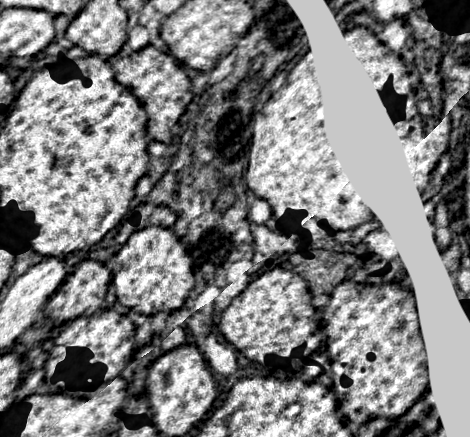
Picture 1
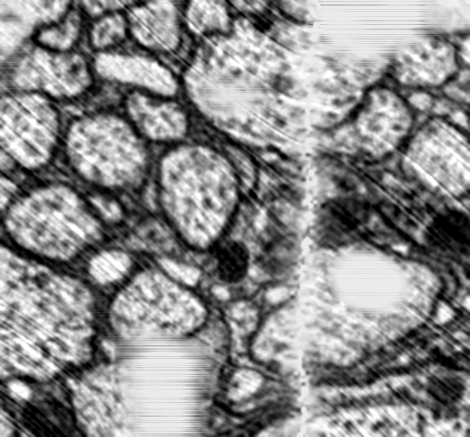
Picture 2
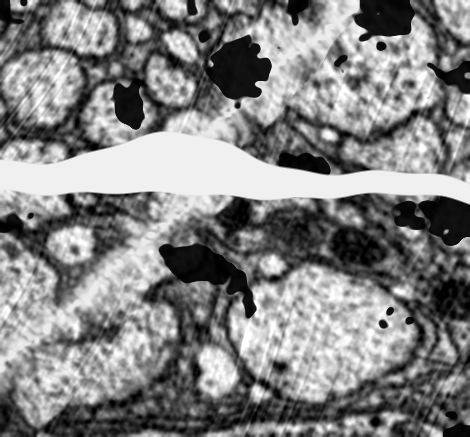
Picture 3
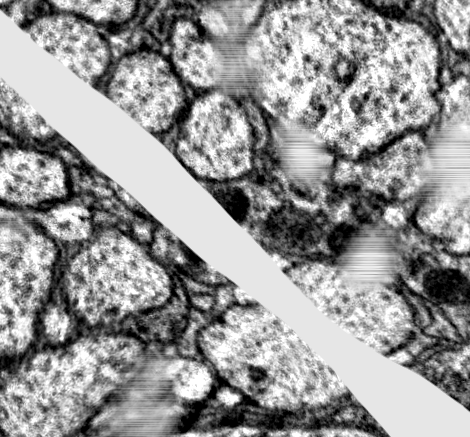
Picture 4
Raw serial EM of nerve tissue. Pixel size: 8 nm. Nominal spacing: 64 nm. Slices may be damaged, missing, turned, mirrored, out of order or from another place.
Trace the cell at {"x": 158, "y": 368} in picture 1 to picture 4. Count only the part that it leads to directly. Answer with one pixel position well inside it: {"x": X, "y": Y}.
{"x": 22, "y": 178}

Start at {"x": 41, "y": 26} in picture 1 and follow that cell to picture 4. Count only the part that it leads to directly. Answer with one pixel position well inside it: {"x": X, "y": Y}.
{"x": 456, "y": 10}

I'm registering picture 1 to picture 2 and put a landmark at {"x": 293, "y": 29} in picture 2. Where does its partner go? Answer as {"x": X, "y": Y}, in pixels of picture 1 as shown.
{"x": 9, "y": 128}

